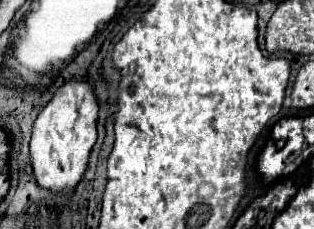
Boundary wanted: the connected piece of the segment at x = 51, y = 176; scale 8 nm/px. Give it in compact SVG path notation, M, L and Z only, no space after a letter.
M86 78L66 82L48 102L48 106L38 114L32 128L30 160L36 184L40 188L60 196L74 194L78 182L86 172L90 150L96 144L96 118L98 102Z

